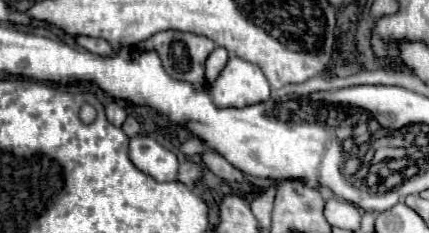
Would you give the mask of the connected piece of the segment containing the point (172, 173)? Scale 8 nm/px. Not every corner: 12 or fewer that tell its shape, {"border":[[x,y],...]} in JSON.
{"border":[[148,135],[130,139],[130,161],[158,181],[178,177],[178,159]]}

